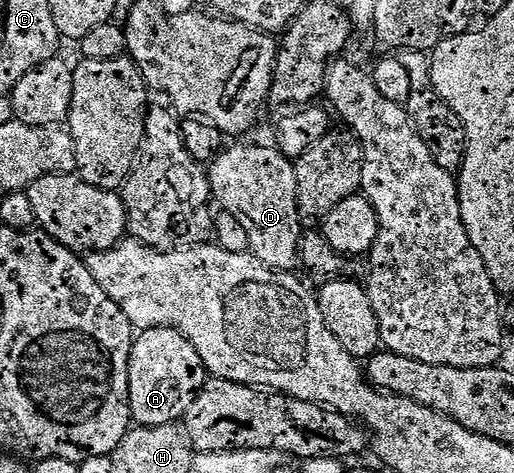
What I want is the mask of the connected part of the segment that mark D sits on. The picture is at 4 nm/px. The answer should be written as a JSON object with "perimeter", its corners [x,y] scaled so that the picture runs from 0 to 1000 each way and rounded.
{"perimeter":[[[525,304],[446,307],[411,340],[403,366],[414,421],[477,480],[486,501],[488,539],[535,575],[574,577],[591,499],[574,345]]]}

